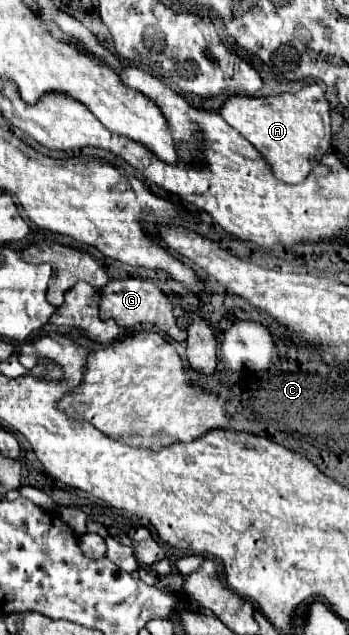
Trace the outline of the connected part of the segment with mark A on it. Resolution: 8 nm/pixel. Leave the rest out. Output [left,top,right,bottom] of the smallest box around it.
[222,84,330,184]

